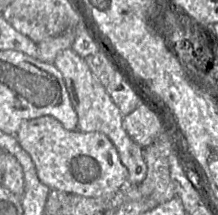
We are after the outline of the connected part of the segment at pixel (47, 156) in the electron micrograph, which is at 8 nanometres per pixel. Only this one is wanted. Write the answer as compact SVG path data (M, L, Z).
M51 116L21 123L16 139L30 156L40 182L50 190L97 198L113 195L127 184L128 171L109 138L99 132L67 131Z

